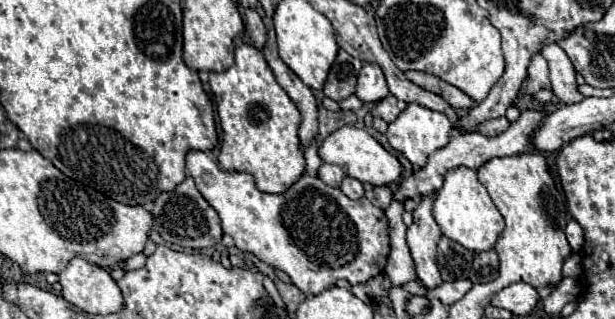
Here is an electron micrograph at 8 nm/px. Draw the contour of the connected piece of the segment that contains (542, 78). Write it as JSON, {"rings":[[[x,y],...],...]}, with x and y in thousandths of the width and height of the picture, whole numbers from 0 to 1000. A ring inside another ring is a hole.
{"rings":[[[875,166],[875,172],[868,172],[868,185],[862,191],[862,210],[859,210],[855,292],[859,298],[868,298],[868,292],[875,292],[885,273],[894,273],[894,254],[891,254],[891,204],[881,185],[881,172]]]}

